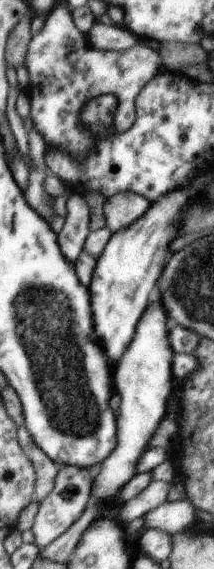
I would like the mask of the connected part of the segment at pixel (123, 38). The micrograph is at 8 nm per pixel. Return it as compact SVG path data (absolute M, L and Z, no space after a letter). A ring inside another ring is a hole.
M96 21L88 33L89 42L94 49L126 51L137 44L137 35L124 26L104 25Z

